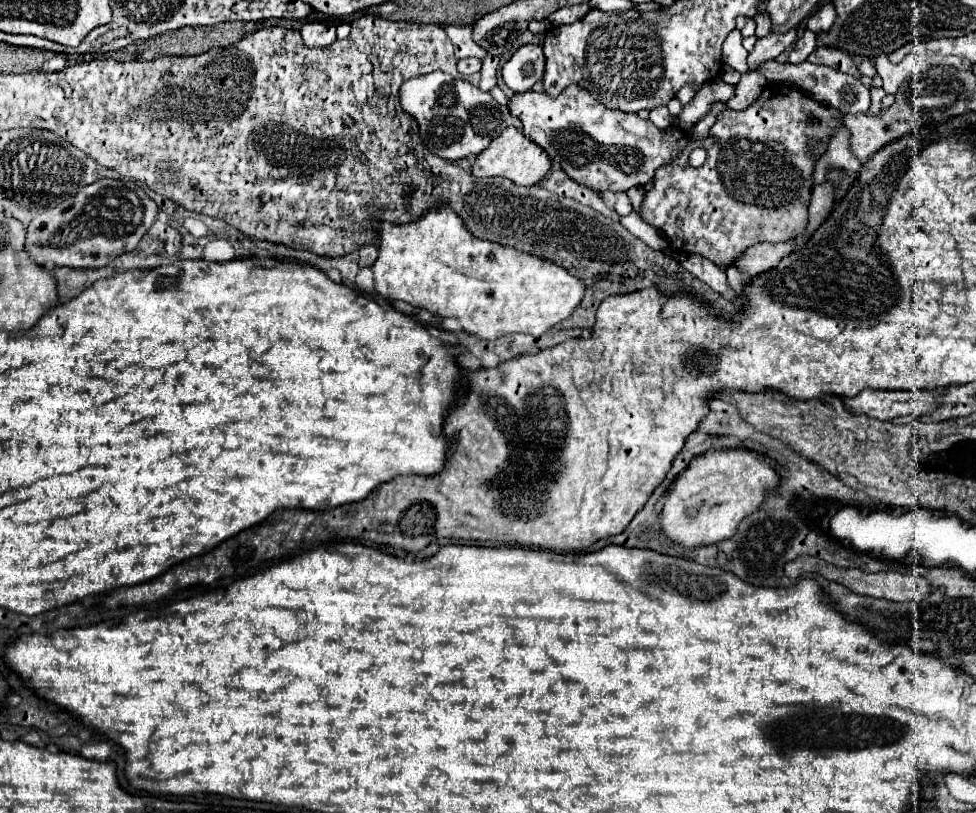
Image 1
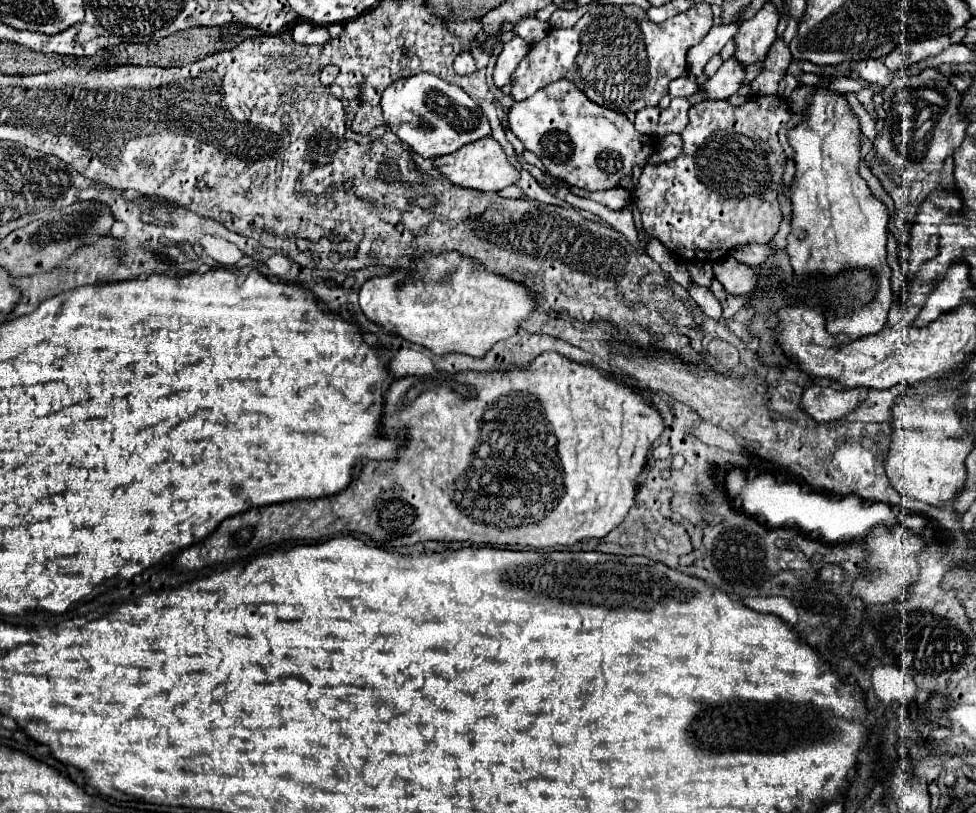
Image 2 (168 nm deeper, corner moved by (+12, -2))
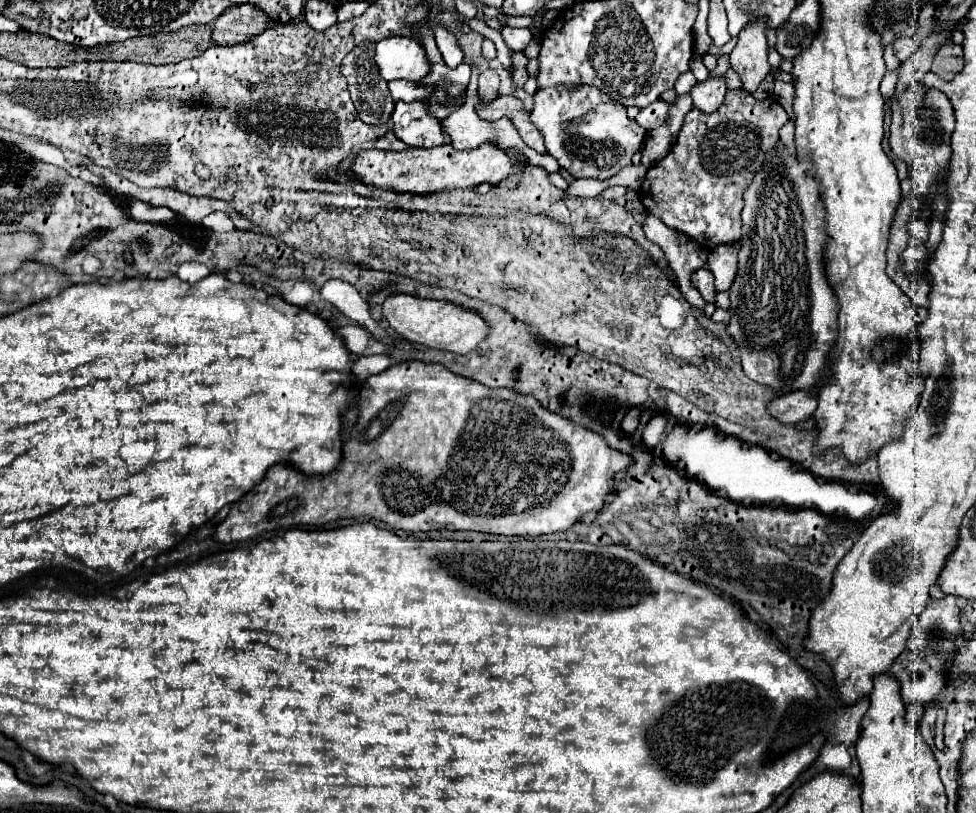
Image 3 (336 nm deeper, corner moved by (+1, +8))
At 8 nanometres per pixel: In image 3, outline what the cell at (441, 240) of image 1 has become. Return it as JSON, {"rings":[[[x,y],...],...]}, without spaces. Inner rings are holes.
{"rings":[[[391,295],[383,303],[383,315],[389,325],[407,341],[419,343],[433,349],[445,349],[459,355],[473,351],[479,341],[487,337],[487,323],[475,315],[473,311],[465,311],[463,307],[455,307],[453,303],[433,301],[433,299],[419,299],[413,295]]]}

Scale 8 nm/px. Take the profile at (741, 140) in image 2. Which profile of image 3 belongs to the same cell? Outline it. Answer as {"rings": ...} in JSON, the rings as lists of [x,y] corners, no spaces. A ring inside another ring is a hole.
{"rings":[[[727,91],[723,105],[711,113],[703,115],[701,111],[691,109],[685,115],[683,127],[677,135],[673,149],[665,159],[649,167],[647,177],[639,189],[639,199],[645,205],[645,211],[659,217],[667,227],[677,229],[703,247],[715,247],[719,243],[735,243],[741,235],[739,211],[743,209],[743,187],[751,183],[751,175],[757,171],[759,163],[765,161],[765,155],[777,145],[779,129],[787,123],[785,109],[777,103],[775,97],[757,101],[743,91]]]}

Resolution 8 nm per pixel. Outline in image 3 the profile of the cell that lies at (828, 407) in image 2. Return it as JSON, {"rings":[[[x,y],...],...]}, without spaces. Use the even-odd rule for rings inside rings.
{"rings":[[[793,391],[787,395],[775,397],[773,401],[767,403],[769,415],[779,419],[779,423],[789,423],[789,425],[801,423],[807,417],[811,417],[815,407],[817,407],[817,399],[807,391],[803,391],[803,393]]]}

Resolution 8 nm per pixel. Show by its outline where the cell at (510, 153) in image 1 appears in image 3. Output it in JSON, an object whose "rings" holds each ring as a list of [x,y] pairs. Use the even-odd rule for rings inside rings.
{"rings":[[[483,143],[477,149],[469,151],[455,151],[451,145],[441,145],[433,149],[415,149],[407,147],[403,151],[379,151],[379,149],[365,149],[357,155],[351,165],[353,179],[381,187],[395,193],[413,193],[413,195],[429,195],[439,191],[451,189],[467,189],[477,187],[481,183],[497,185],[509,177],[513,169],[513,161],[491,143]]]}

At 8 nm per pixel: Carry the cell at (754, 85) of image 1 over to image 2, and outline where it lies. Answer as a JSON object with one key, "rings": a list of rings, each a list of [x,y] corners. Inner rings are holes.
{"rings":[[[678,97],[672,99],[668,109],[660,109],[660,107],[646,107],[642,111],[636,113],[636,129],[642,135],[656,135],[656,137],[664,137],[668,133],[680,134],[686,125],[688,125],[688,97]]]}

